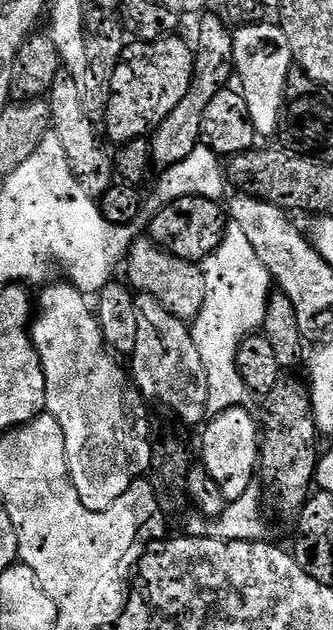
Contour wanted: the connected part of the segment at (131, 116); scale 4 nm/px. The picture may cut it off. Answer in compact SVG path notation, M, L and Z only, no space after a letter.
M180 34L163 36L160 40L141 40L129 43L116 64L116 69L110 82L108 105L104 108L102 117L103 135L109 141L112 139L113 145L119 146L131 140L147 137L155 132L158 125L170 114L170 110L174 110L174 106L178 106L178 102L182 102L182 98L186 98L186 90L190 90L193 70L193 45L189 41L187 44L180 37Z

